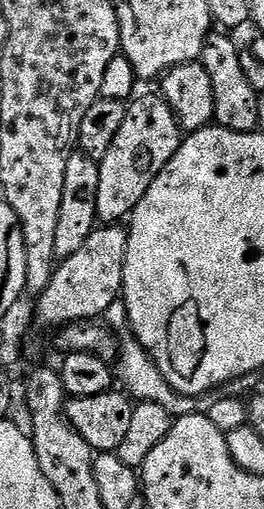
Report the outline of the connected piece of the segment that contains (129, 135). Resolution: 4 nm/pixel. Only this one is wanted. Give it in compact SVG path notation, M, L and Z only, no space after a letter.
M153 93L144 95L141 99L133 98L128 103L126 121L122 121L122 129L118 129L106 157L98 160L100 176L97 220L104 225L116 225L127 220L138 201L142 201L146 189L150 189L150 185L158 177L158 173L162 173L162 169L166 169L174 153L178 153L181 142L180 123L163 97Z

